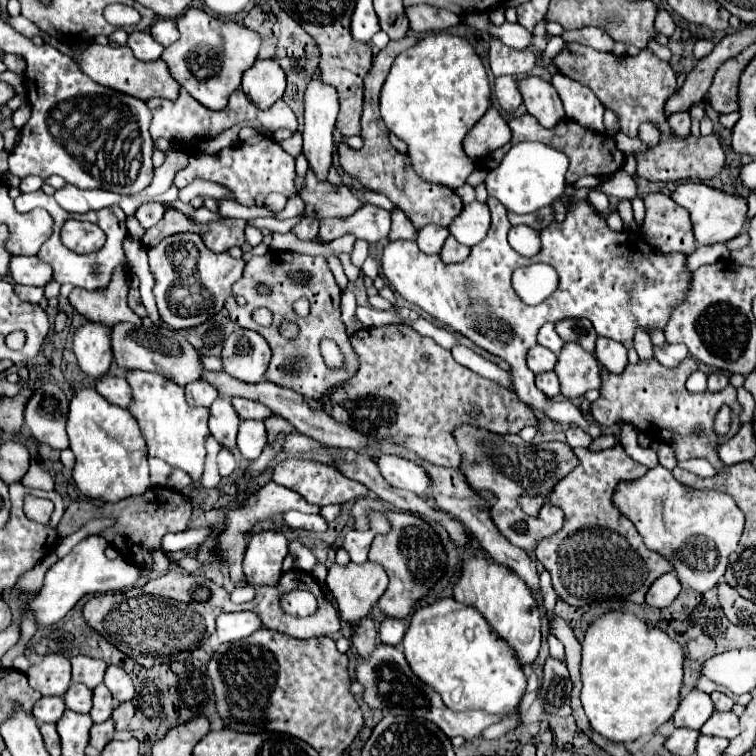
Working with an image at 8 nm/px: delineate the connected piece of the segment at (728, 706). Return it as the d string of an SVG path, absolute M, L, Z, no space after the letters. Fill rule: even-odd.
M713 691L711 699L713 699L713 705L717 711L731 711L733 709L733 699L721 691Z

